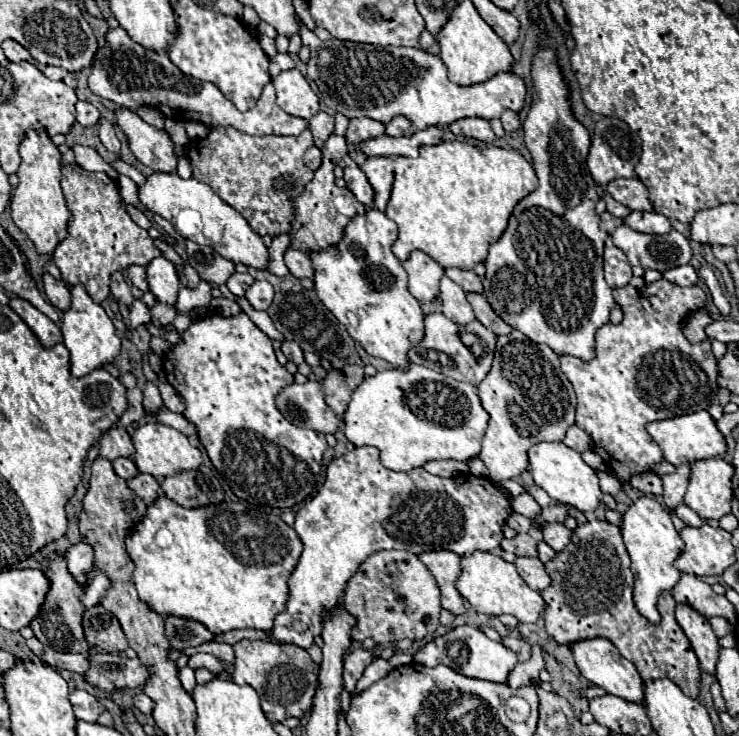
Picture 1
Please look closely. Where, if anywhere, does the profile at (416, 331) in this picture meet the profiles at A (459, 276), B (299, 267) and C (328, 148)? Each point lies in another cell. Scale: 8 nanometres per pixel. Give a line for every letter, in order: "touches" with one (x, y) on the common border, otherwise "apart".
A: apart
B: touches (311, 265)
C: touches (340, 236)

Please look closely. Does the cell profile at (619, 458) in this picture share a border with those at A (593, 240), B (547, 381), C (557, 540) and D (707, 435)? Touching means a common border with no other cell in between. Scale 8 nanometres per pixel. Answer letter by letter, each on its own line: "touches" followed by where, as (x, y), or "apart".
A: touches (594, 347)
B: touches (571, 386)
C: apart
D: touches (663, 419)

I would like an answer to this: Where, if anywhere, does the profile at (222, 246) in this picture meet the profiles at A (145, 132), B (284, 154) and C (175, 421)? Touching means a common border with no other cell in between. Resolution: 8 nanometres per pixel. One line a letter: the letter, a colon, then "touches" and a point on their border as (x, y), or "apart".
A: touches (164, 171)
B: touches (228, 204)
C: apart

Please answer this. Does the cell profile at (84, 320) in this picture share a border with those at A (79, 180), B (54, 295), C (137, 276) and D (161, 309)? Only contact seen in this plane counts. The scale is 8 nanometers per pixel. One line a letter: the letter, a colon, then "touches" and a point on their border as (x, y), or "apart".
A: touches (87, 292)
B: touches (70, 301)
C: apart
D: apart

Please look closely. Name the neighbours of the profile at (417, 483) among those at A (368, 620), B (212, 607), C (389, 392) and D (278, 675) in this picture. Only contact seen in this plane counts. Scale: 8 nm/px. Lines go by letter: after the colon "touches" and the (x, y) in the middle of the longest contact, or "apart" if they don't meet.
A: touches (371, 555)
B: touches (289, 577)
C: touches (383, 464)
D: touches (293, 644)

